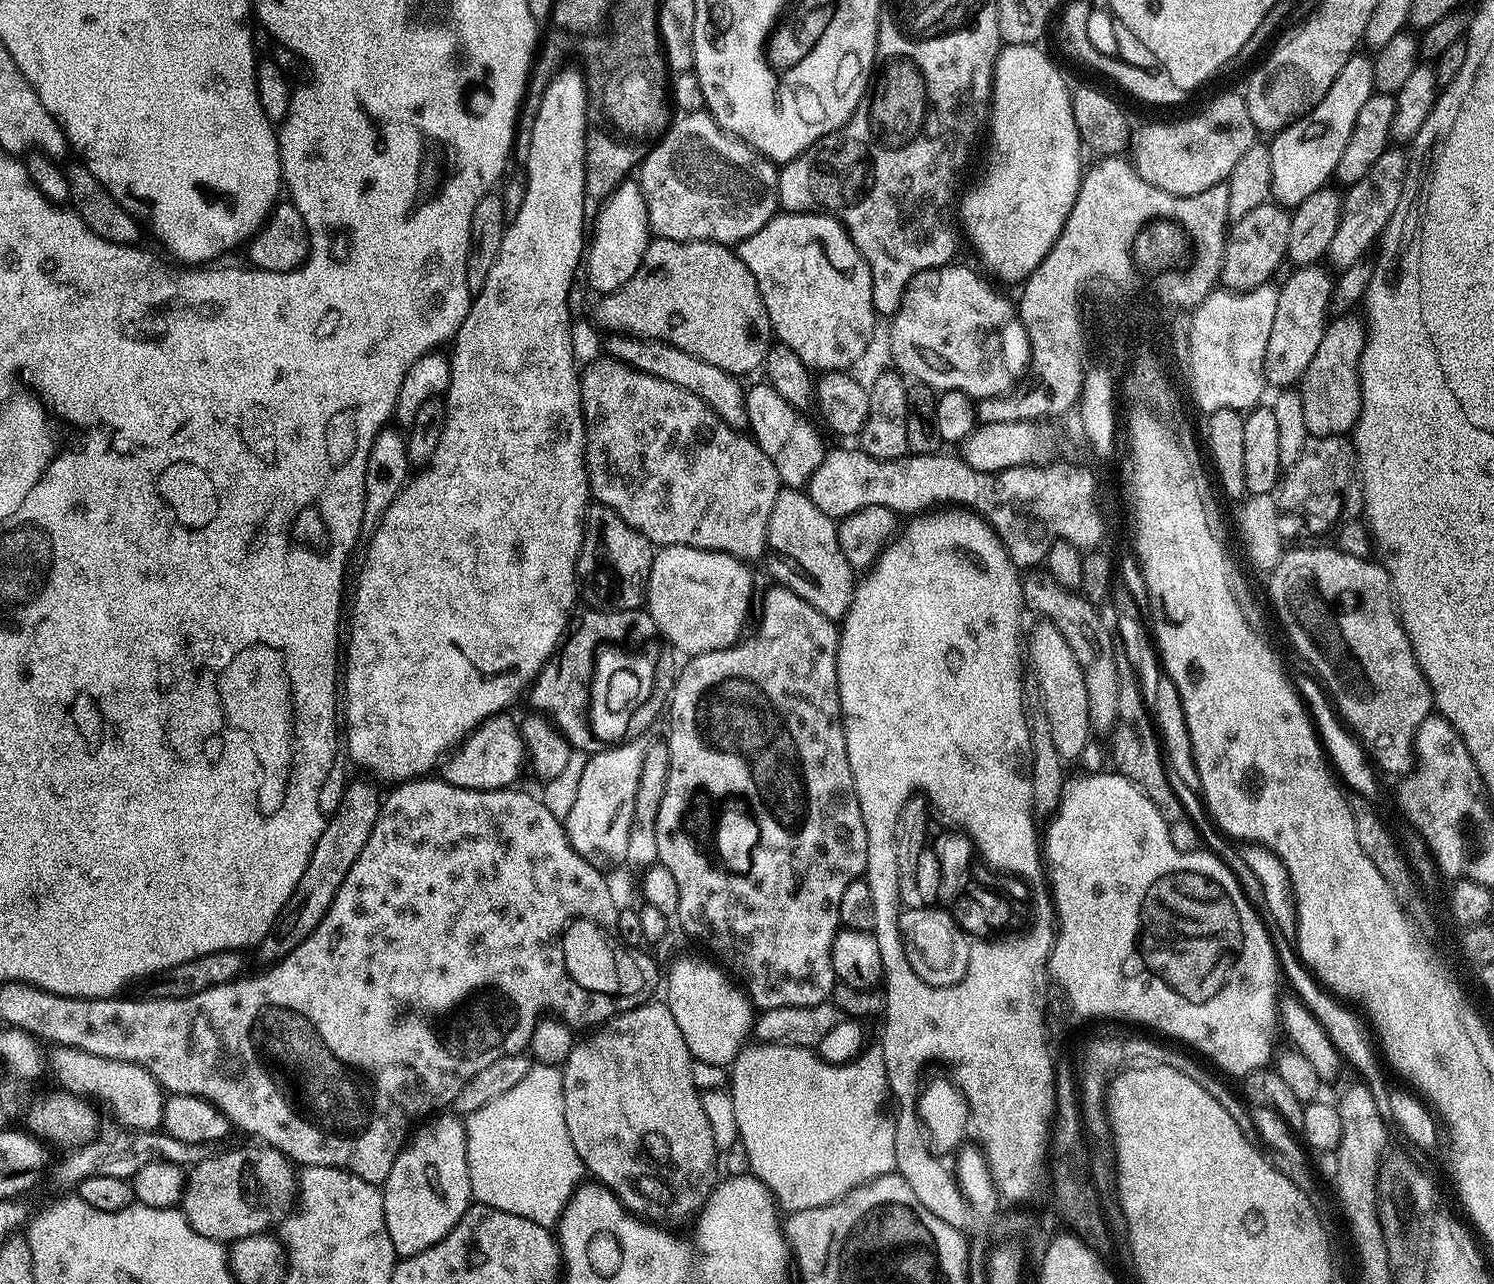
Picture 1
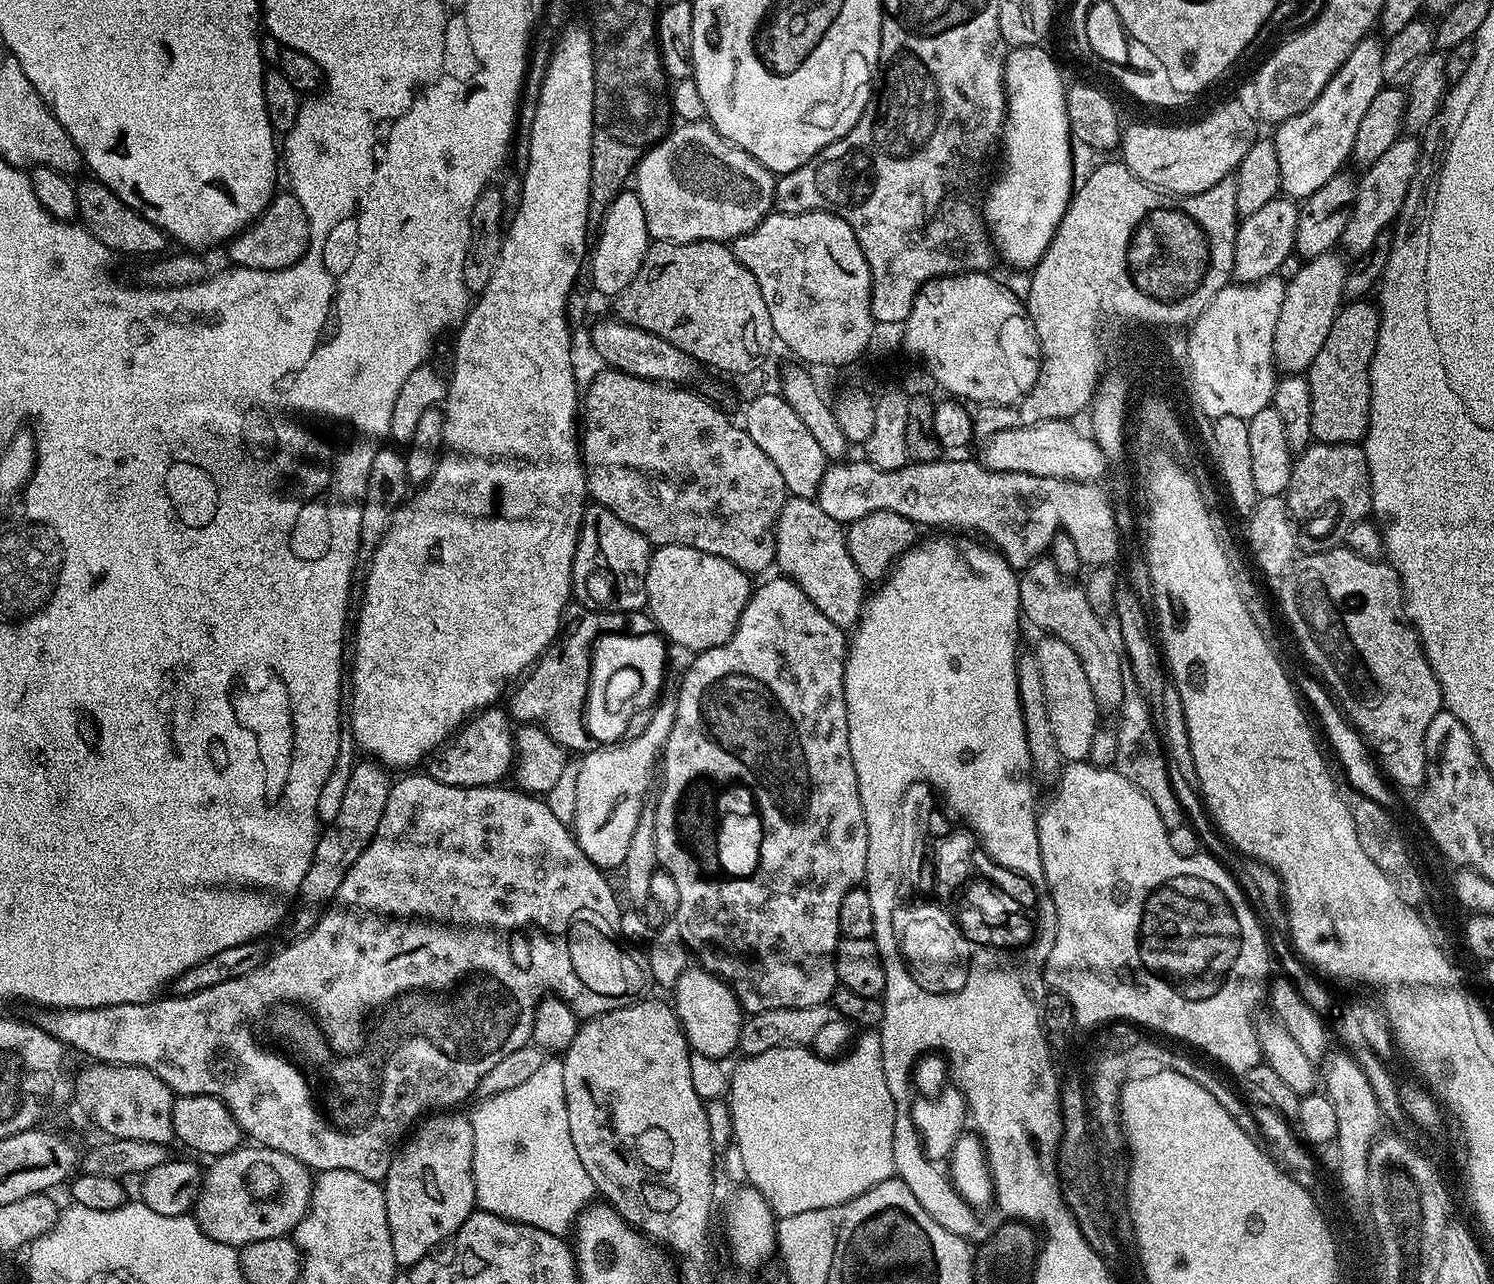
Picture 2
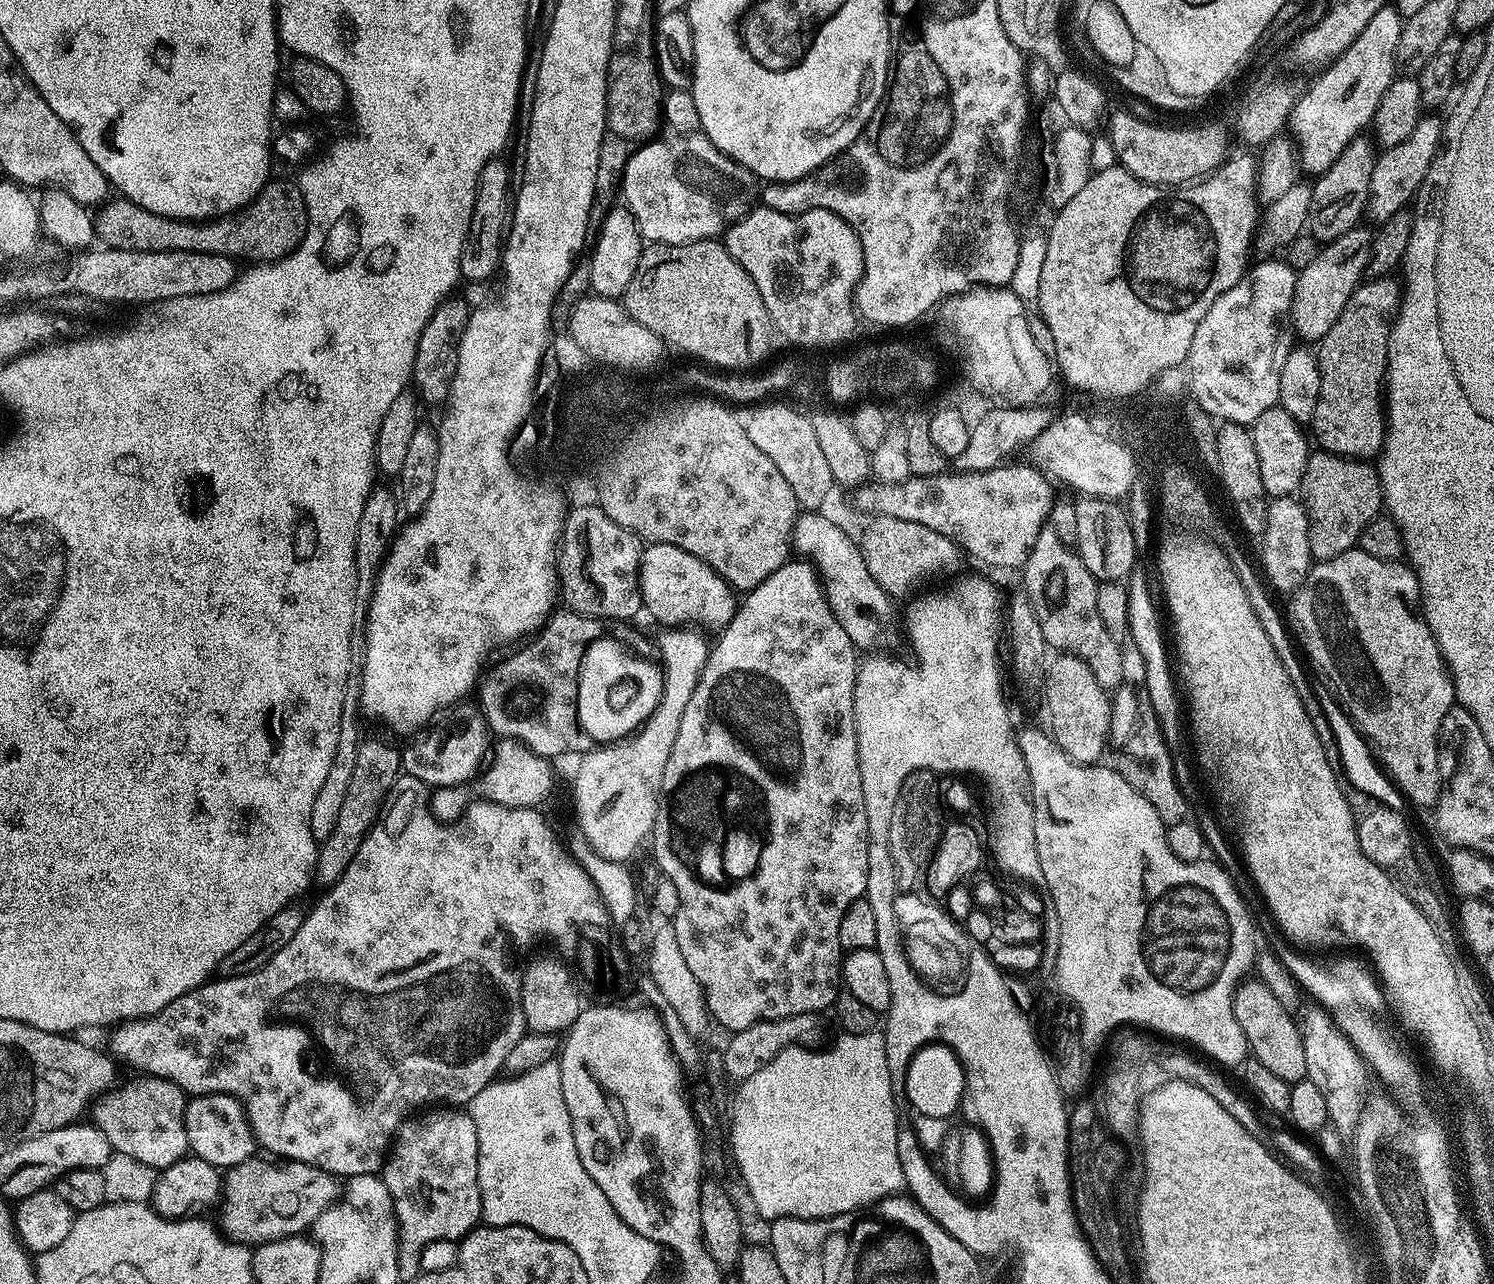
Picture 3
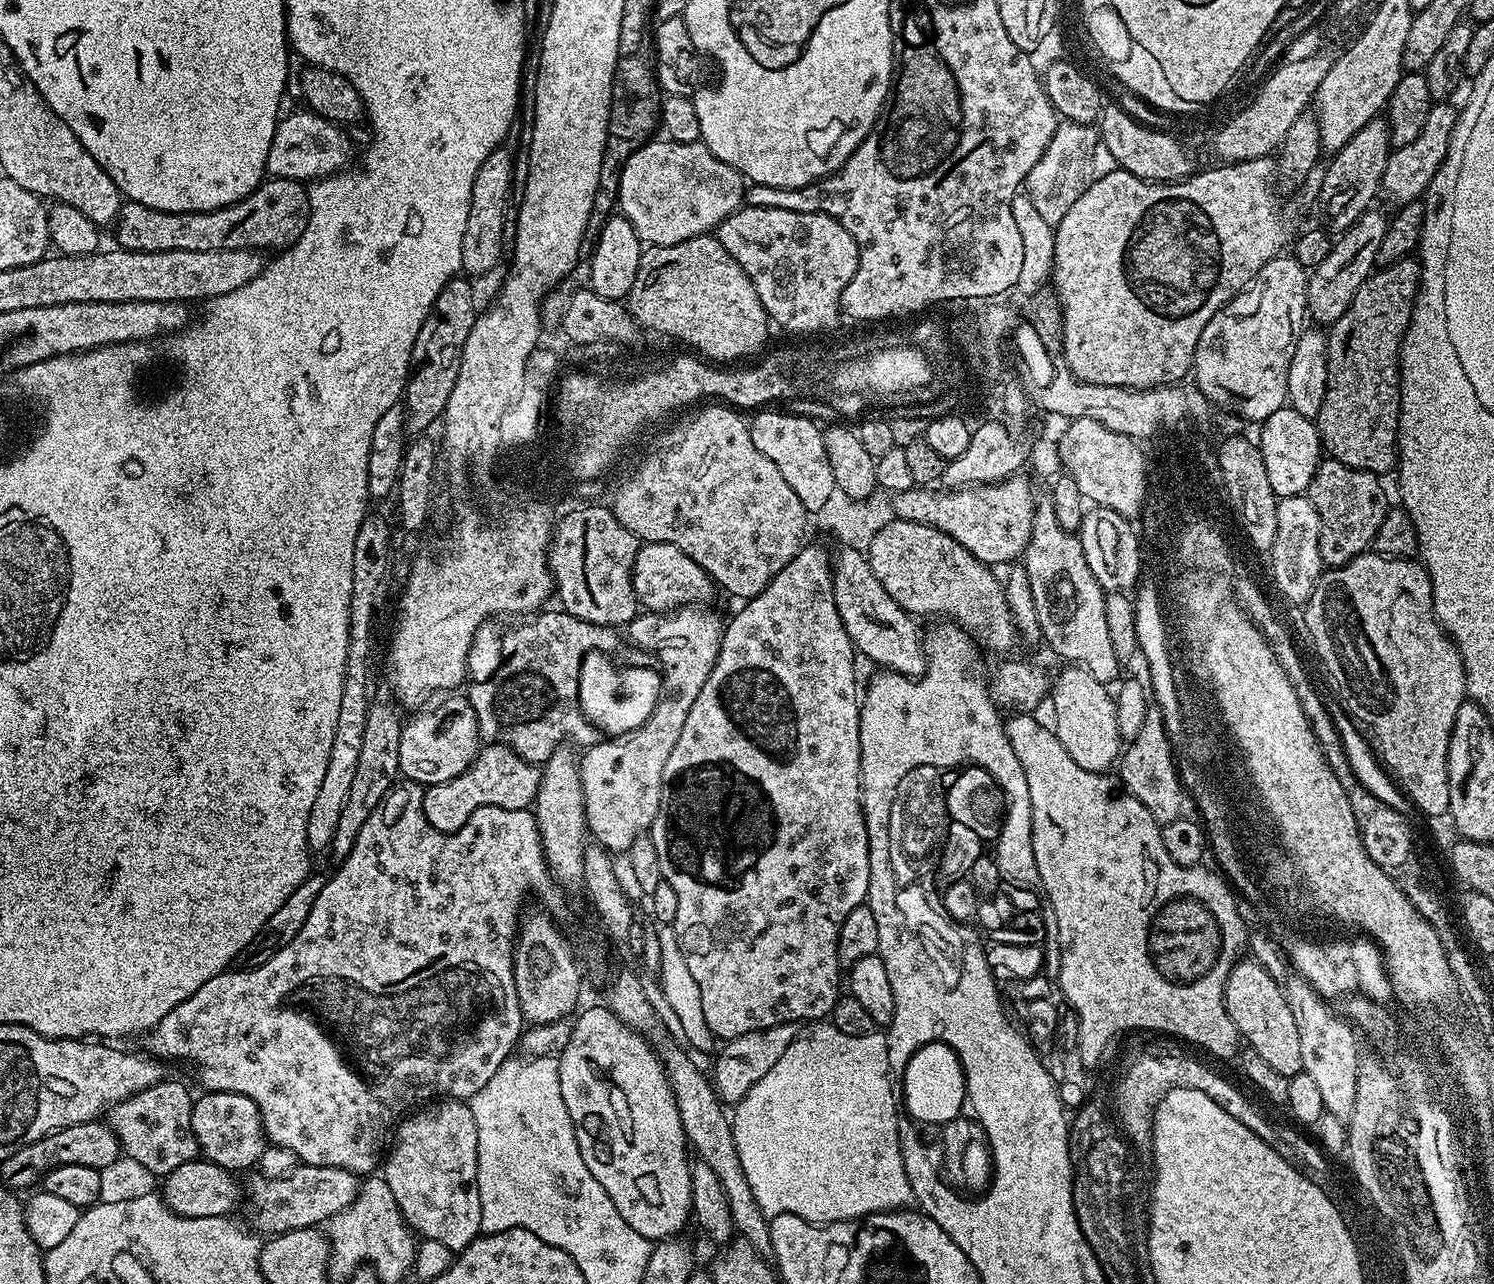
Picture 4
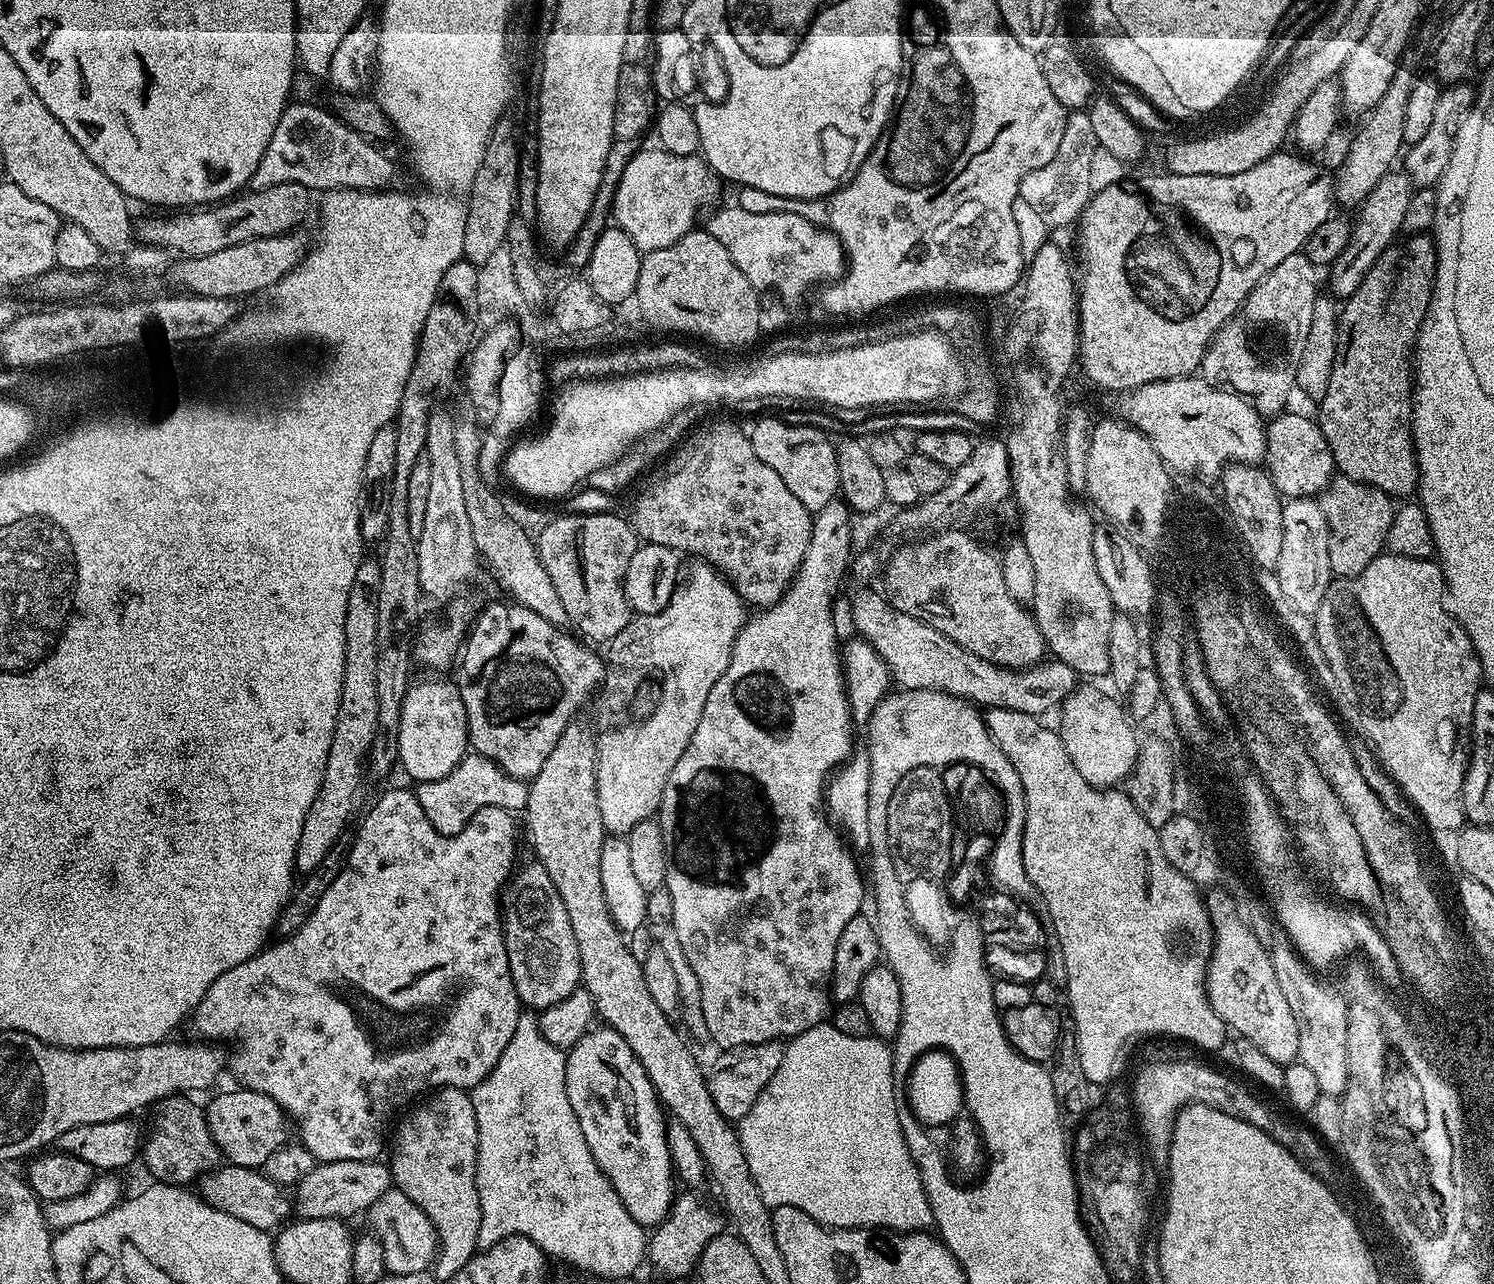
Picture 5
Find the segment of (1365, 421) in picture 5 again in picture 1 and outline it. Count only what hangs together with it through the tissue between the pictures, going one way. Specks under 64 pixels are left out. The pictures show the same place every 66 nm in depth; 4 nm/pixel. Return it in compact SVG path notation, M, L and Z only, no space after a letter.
M1348 314L1343 318L1336 318L1325 327L1322 334L1322 343L1318 351L1306 366L1306 374L1298 385L1298 391L1302 398L1302 418L1306 418L1306 430L1309 437L1318 436L1344 436L1351 433L1360 417L1360 354L1364 349L1366 330L1362 325L1359 315Z

